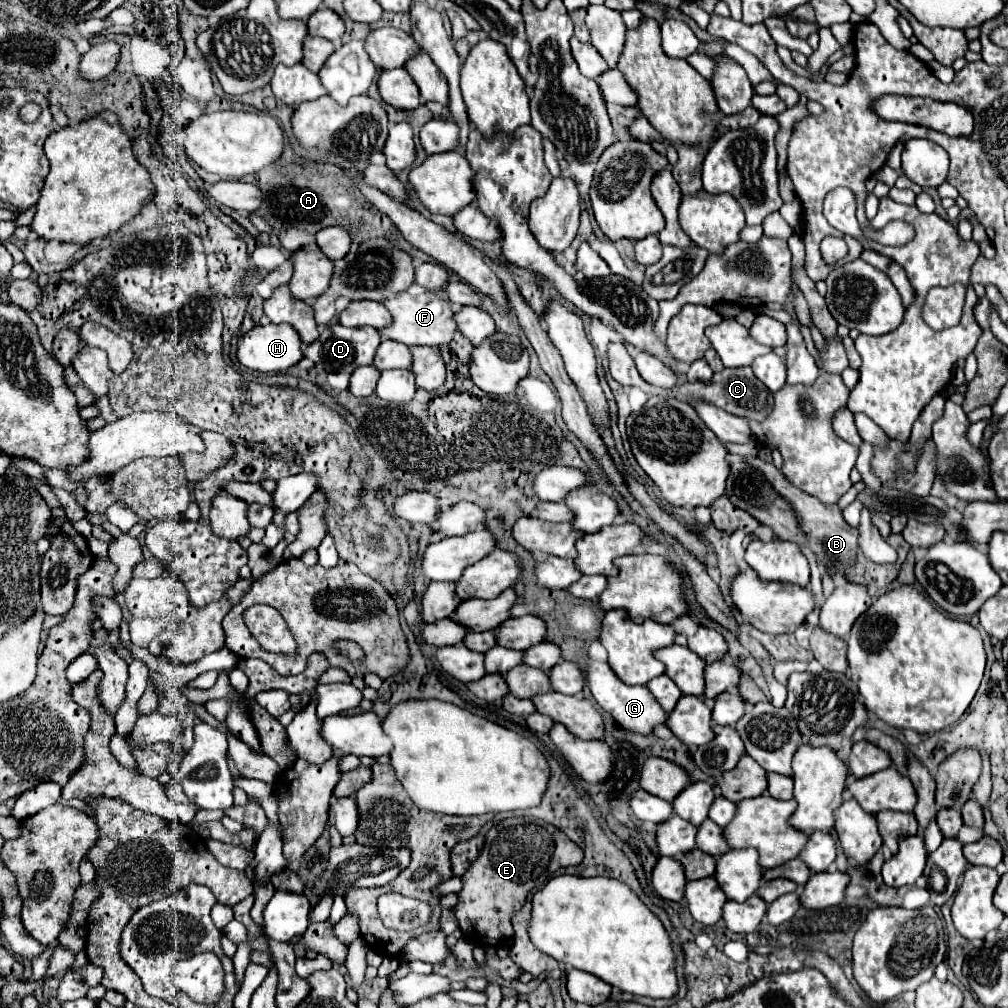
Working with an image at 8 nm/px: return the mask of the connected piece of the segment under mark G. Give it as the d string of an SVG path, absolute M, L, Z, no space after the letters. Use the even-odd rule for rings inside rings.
M587 661L587 683L589 689L595 697L595 701L613 715L613 719L627 731L639 733L639 735L653 735L657 725L665 725L667 721L667 713L663 711L663 707L657 703L657 699L651 695L651 691L643 685L625 685L615 671L607 665L607 663L599 663L599 661Z

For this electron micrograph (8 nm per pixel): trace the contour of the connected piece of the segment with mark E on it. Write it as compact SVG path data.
M535 817L503 819L485 837L485 847L475 863L463 875L463 889L455 905L455 917L463 931L463 939L487 949L499 947L513 937L511 917L527 899L527 893L539 883L549 881L561 867L579 865L583 851L563 831Z

